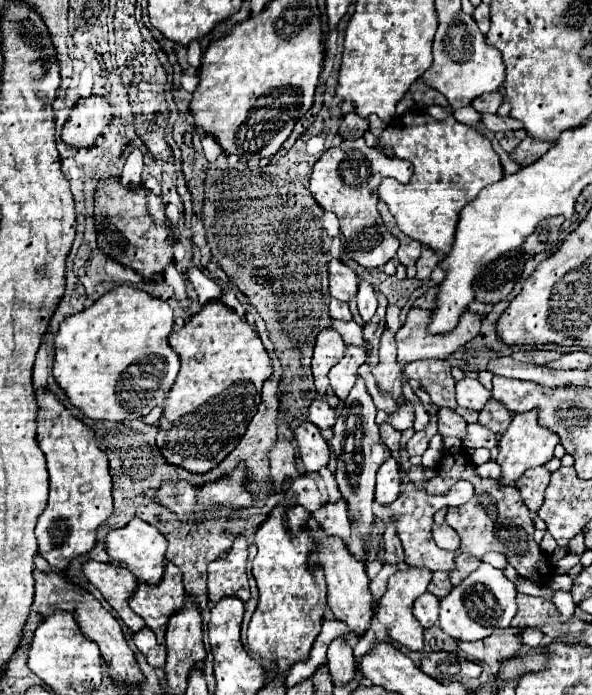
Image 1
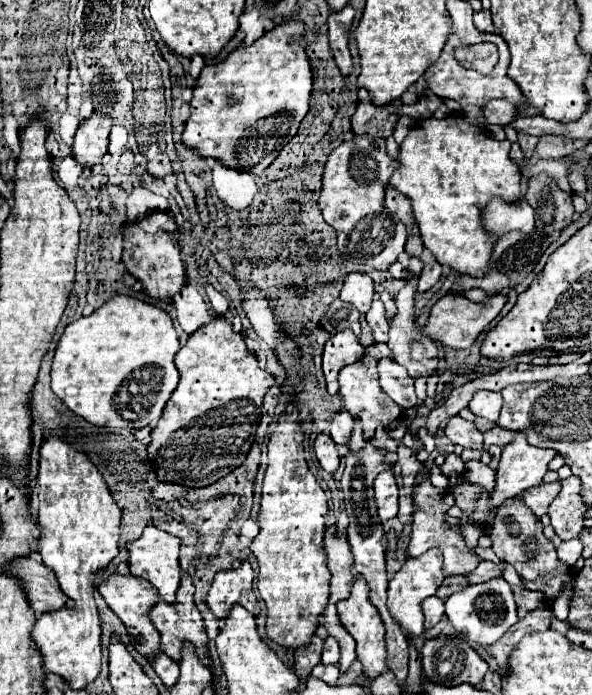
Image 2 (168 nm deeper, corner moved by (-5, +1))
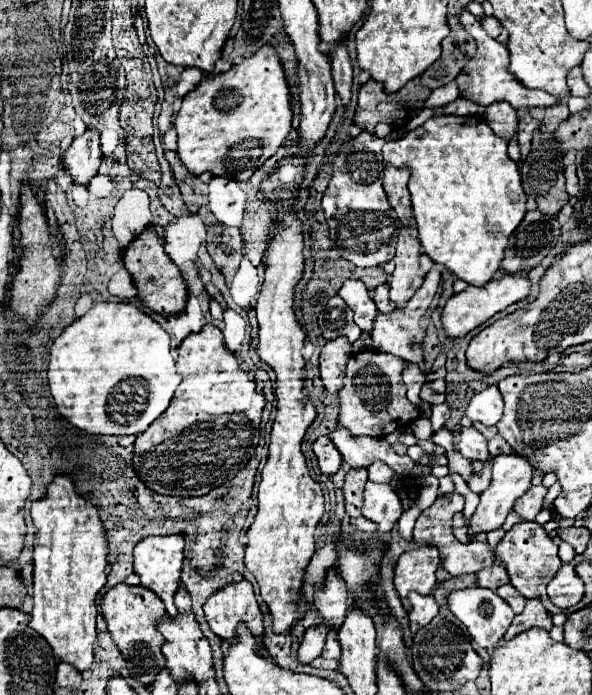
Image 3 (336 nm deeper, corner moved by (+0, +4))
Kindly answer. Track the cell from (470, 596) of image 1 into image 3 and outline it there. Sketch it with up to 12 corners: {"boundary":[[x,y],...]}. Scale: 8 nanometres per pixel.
{"boundary":[[494,590],[450,592],[474,642],[494,648],[514,618]]}

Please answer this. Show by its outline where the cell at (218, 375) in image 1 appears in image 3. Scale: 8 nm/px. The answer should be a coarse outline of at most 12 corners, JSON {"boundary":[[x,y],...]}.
{"boundary":[[206,324],[134,442],[158,494],[202,496],[254,456],[266,402]]}

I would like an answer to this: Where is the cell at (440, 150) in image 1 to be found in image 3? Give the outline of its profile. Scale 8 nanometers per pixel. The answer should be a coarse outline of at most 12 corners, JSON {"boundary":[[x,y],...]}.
{"boundary":[[482,118],[386,142],[418,240],[472,286],[500,268],[526,194]]}

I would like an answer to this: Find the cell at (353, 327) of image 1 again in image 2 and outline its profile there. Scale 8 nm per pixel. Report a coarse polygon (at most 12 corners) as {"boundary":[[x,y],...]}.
{"boundary":[[379,361],[383,391],[403,409],[417,405],[413,379],[395,361]]}

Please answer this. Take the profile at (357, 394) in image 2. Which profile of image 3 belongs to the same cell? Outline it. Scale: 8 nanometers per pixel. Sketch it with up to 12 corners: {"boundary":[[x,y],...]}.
{"boundary":[[372,350],[350,358],[340,426],[386,436],[418,416],[404,360]]}

